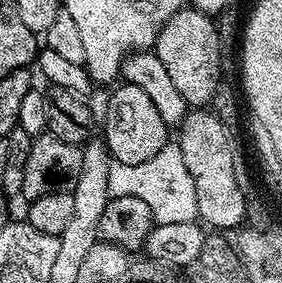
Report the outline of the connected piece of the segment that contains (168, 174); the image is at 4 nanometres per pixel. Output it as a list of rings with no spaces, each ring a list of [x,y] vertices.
[[[169,142],[149,162],[140,164],[117,164],[111,162],[107,178],[107,190],[112,197],[132,196],[141,198],[145,206],[153,214],[156,224],[169,222],[189,222],[198,217],[197,186],[193,174],[185,166],[185,158],[181,154],[178,143]]]

